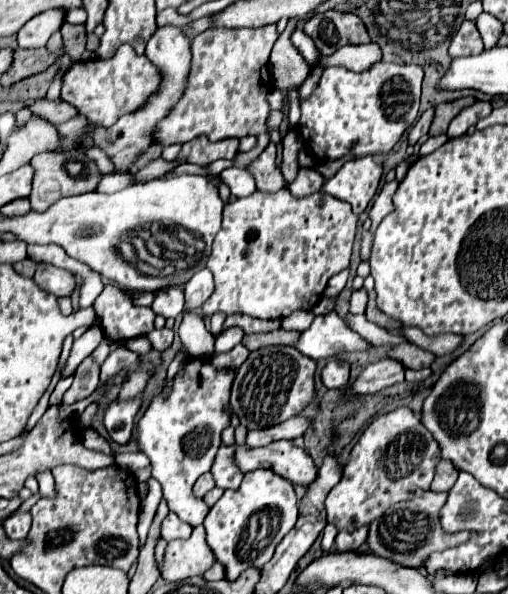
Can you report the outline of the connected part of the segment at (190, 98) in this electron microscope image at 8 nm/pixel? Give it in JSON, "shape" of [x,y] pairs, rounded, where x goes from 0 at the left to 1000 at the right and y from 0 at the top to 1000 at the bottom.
{"shape":[[[518,42],[506,49],[447,49],[447,45],[411,45],[404,56],[388,59],[380,66],[380,103],[368,130],[368,143],[360,153],[360,163],[348,170],[348,177],[337,184],[337,190],[313,204],[297,221],[297,241],[301,244],[344,244],[344,241],[368,241],[384,231],[404,227],[411,237],[435,237],[435,234],[478,234],[486,227],[498,227],[506,234],[506,261],[530,244],[530,217],[526,200],[533,190],[533,180],[526,173],[526,157],[533,153],[533,130],[526,120],[530,93],[549,62],[545,42]]]}

